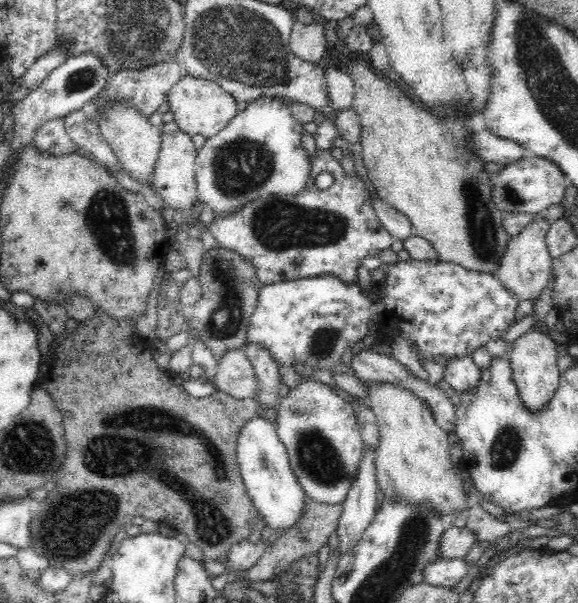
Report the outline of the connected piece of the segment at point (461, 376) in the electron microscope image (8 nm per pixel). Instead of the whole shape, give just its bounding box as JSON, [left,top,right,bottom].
[443,357,482,394]

